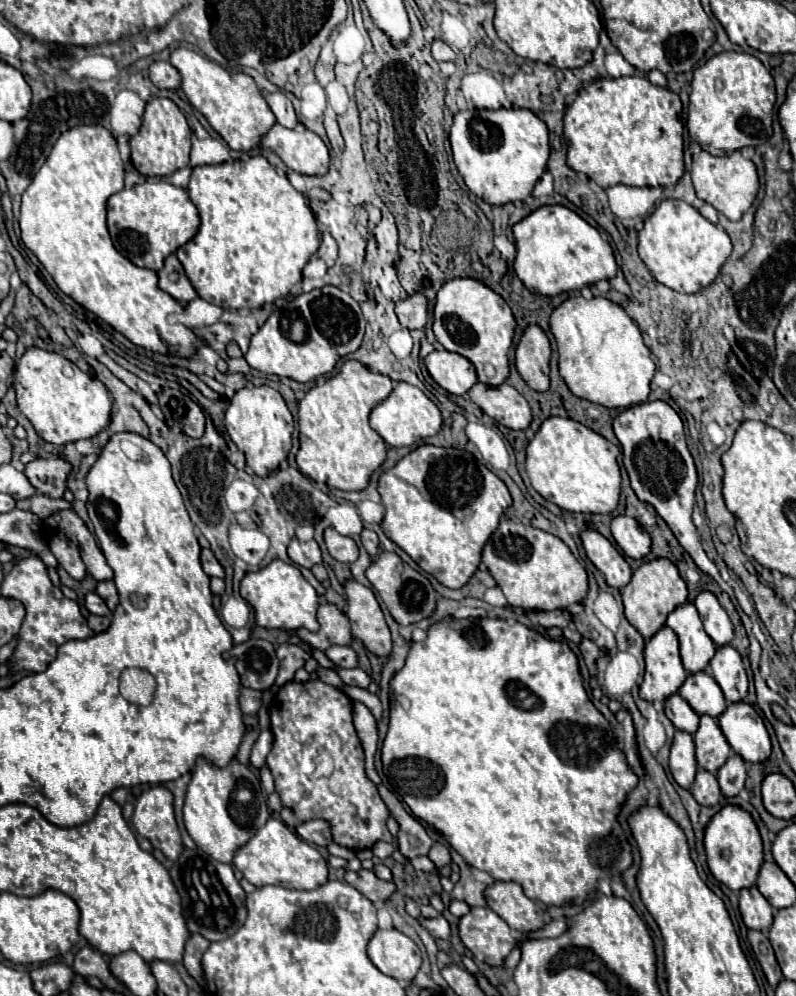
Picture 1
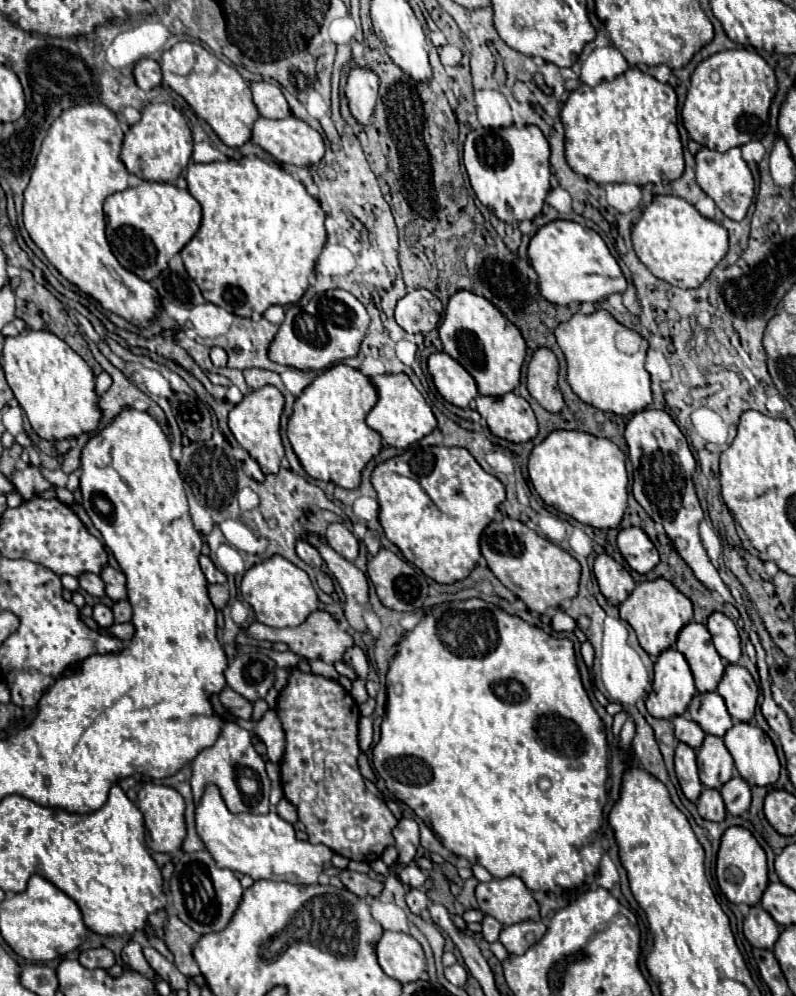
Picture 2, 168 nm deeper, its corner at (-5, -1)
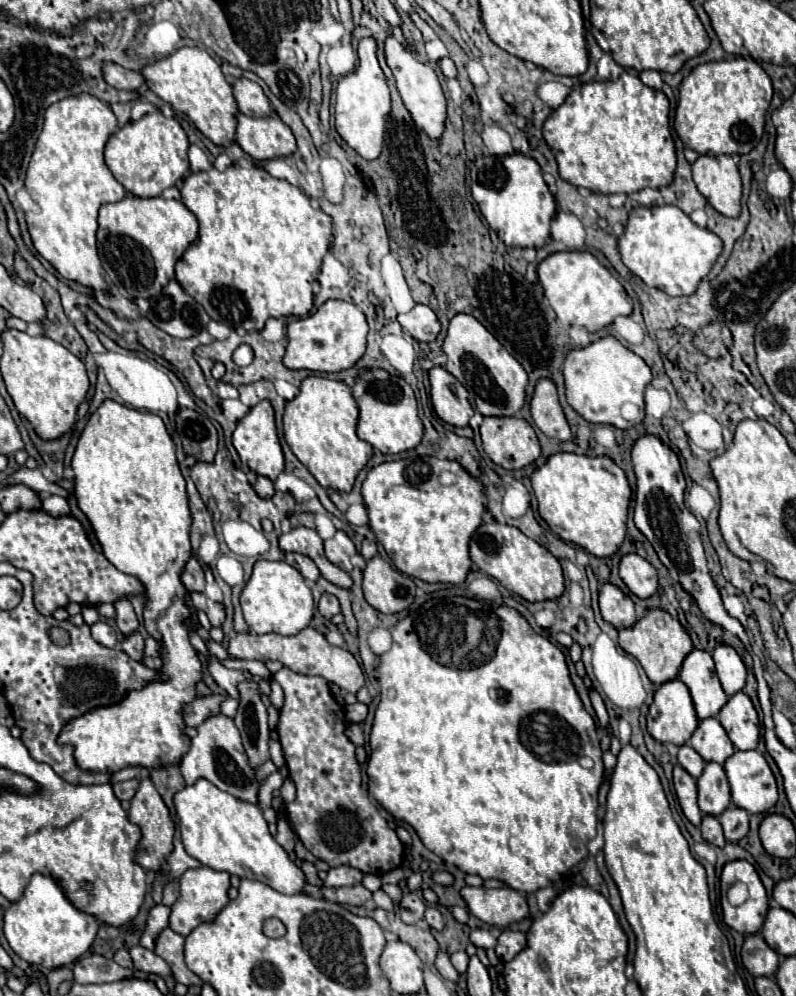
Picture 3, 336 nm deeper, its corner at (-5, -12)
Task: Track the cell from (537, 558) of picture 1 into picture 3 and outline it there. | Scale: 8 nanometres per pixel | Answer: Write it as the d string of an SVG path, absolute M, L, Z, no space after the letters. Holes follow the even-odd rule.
M483 524L473 534L471 544L471 560L479 566L479 570L491 578L495 578L509 592L519 594L527 602L543 602L557 600L565 592L565 578L559 560L535 540L527 538L521 530L507 524Z

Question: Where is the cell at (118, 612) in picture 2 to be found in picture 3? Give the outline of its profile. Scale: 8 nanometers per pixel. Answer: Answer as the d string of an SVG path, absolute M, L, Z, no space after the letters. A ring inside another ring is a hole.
M133 632L131 636L123 636L119 644L121 644L123 652L127 652L133 660L141 660L141 656L143 656L143 636L139 632Z

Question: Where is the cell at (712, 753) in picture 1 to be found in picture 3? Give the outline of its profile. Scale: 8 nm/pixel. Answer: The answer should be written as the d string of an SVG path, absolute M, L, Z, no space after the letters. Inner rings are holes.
M705 764L703 774L697 778L699 786L699 808L703 814L719 816L731 806L731 788L727 788L727 774L721 764Z

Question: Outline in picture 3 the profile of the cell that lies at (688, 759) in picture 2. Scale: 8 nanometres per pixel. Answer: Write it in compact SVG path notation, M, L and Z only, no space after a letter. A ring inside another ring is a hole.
M679 764L673 768L673 784L675 784L675 792L679 798L679 804L683 808L683 814L687 816L689 822L693 822L695 826L701 824L701 810L697 804L697 784L695 778L681 768Z

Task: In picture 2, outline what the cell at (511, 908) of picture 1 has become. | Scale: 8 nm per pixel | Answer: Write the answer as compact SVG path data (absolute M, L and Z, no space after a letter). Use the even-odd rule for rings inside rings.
M519 877L491 879L487 883L479 883L475 887L475 897L479 909L495 917L501 925L539 919L539 905Z

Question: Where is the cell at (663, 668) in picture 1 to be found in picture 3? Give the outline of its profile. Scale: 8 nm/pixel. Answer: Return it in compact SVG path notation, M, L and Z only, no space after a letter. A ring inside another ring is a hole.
M675 678L663 682L655 690L655 702L649 706L647 730L649 734L667 744L685 744L695 732L699 718L695 716L695 706L691 704L691 694L687 686Z

